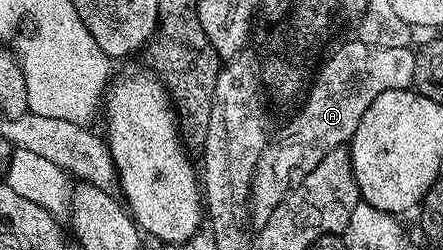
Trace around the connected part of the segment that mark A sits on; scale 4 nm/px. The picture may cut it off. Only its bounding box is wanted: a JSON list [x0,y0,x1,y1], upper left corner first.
[249,40,416,231]

